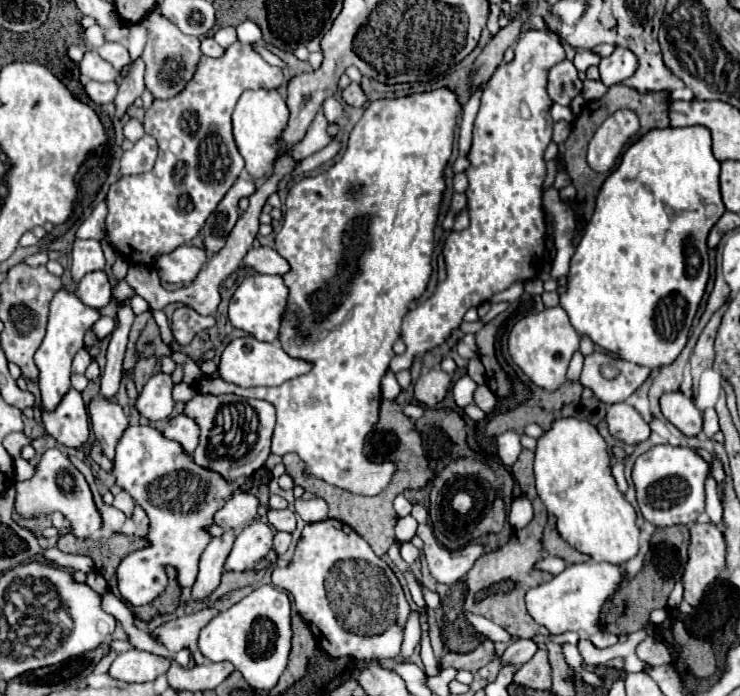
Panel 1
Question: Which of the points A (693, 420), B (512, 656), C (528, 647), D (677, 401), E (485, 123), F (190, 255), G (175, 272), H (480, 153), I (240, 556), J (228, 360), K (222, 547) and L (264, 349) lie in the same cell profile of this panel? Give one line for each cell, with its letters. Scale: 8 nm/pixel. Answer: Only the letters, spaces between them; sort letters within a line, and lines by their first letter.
A D
B C
E H
F G
I
J L
K

